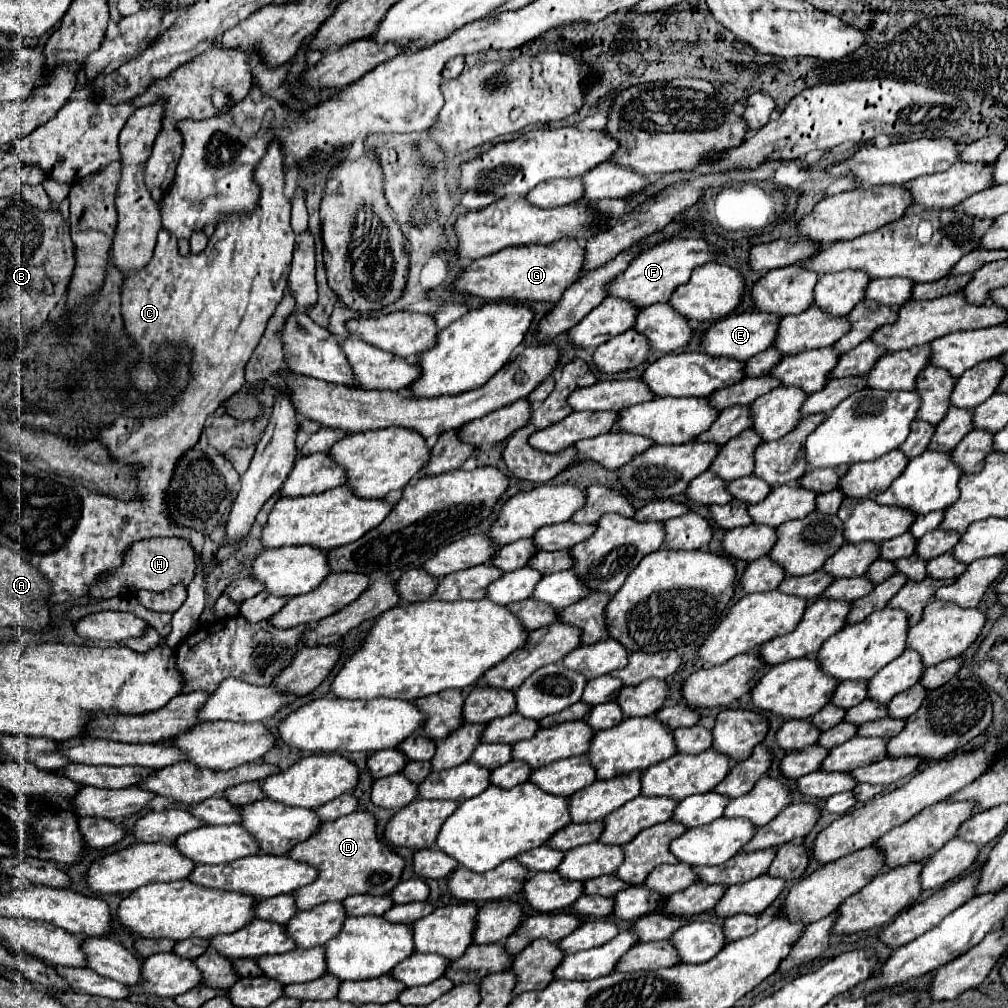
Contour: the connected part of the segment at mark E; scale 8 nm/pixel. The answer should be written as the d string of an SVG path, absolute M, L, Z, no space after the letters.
M742 312L742 314L730 314L722 320L718 320L704 336L702 340L702 350L712 354L712 356L730 356L738 360L748 360L750 356L764 352L774 346L774 336L778 334L782 316L780 314L770 314L770 312Z

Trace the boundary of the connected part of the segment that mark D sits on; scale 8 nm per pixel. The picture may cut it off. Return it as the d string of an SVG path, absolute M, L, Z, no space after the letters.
M356 810L354 814L340 816L332 822L324 822L316 836L294 846L288 854L294 860L306 862L318 868L318 880L298 892L294 892L298 910L310 910L330 900L344 900L354 894L386 896L398 882L404 870L404 858L390 850L390 846L376 832L376 816Z

